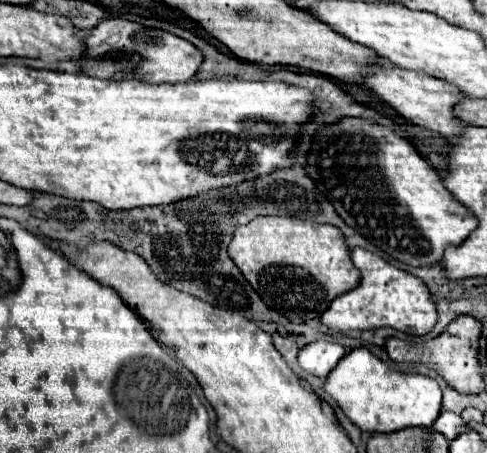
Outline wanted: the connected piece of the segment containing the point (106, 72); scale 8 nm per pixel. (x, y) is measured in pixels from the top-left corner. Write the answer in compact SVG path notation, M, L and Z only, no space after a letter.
M122 17L107 18L86 33L86 55L78 61L84 75L100 79L138 79L144 83L186 83L196 77L204 55L190 41Z

